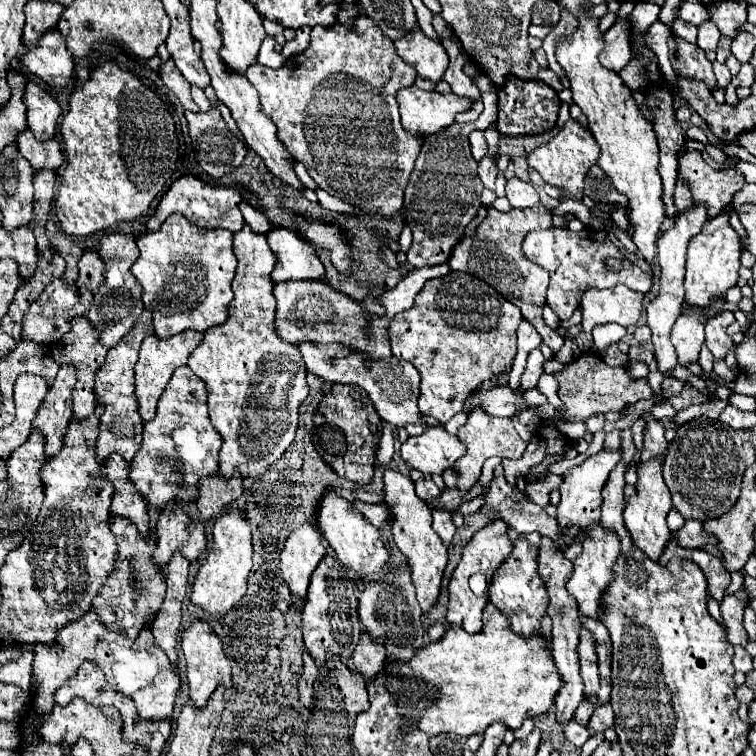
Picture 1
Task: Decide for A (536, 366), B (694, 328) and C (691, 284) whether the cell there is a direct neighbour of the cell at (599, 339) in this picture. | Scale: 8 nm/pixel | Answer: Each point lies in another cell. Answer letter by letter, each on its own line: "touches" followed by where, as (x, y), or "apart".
A: apart
B: apart
C: apart

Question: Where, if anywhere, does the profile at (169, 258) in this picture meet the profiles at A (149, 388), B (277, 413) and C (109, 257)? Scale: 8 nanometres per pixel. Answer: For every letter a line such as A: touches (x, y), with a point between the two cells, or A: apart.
A: touches (178, 333)
B: touches (231, 287)
C: touches (135, 277)

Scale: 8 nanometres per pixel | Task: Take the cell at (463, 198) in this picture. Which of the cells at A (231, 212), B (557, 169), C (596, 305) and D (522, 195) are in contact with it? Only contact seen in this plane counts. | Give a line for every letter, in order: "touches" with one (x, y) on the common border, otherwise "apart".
A: apart
B: apart
C: apart
D: apart

